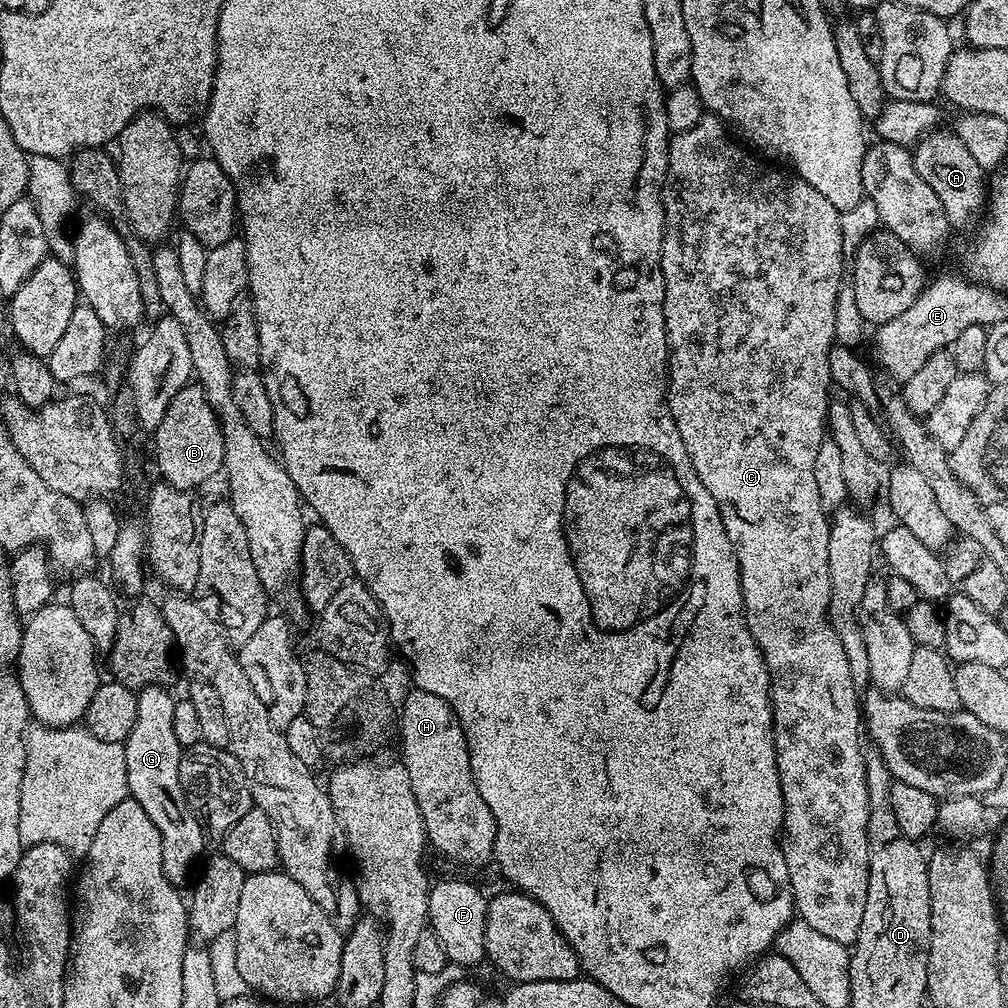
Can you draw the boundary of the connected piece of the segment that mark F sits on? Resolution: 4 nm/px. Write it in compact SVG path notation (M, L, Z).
M440 880L431 885L428 890L428 923L430 931L442 942L449 961L453 965L461 964L468 968L471 964L485 963L488 950L488 901L468 880Z

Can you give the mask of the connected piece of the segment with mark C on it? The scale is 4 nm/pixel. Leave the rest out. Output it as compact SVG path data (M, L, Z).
M705 114L694 126L690 126L690 130L677 132L668 141L668 175L662 185L662 195L664 198L664 241L662 242L662 258L660 259L662 274L664 275L664 325L666 326L666 334L668 335L666 399L668 409L670 409L674 418L674 426L682 438L682 446L686 446L686 454L690 454L690 462L694 466L694 470L698 474L702 486L706 486L706 490L710 490L710 494L720 511L722 526L726 530L726 538L730 538L730 542L732 543L732 549L740 567L744 621L754 638L754 642L758 646L758 650L762 654L762 658L766 662L766 670L770 677L770 686L772 687L772 737L774 738L774 746L776 747L776 765L778 766L778 778L780 779L782 798L784 799L784 824L780 828L778 839L780 849L782 850L782 858L786 858L788 884L792 888L792 903L794 905L795 915L799 919L804 920L808 926L814 926L814 930L819 930L820 933L826 934L826 938L834 938L834 942L842 942L845 946L852 946L856 943L856 935L859 934L860 927L862 926L862 914L866 910L866 890L868 889L868 815L872 807L870 806L870 798L866 794L866 770L864 769L866 752L865 749L860 749L860 736L862 740L862 700L858 695L858 685L856 685L854 678L850 674L850 662L846 662L846 650L842 650L842 642L828 620L828 607L830 606L830 530L828 526L830 520L826 515L826 510L820 505L818 482L814 482L814 457L818 455L818 446L826 438L828 401L830 399L828 388L831 389L833 387L830 374L830 358L828 355L832 346L836 344L836 335L834 334L834 306L838 302L838 294L846 280L846 257L840 226L841 212L834 206L830 206L830 202L826 202L826 198L822 198L822 194L818 194L818 190L814 190L814 186L810 186L810 182L806 182L802 177L793 174L791 171L785 170L784 173L763 172L754 161L748 160L747 154L738 145L727 144L720 137L720 128L722 129L722 122L717 116Z

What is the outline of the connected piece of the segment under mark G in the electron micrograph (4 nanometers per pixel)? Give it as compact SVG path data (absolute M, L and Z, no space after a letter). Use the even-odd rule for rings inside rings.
M164 686L139 689L137 721L123 746L126 754L128 795L146 810L146 818L150 818L156 832L162 834L164 879L169 880L173 886L184 886L184 883L189 883L198 861L205 855L206 841L202 826L198 826L198 818L194 818L186 802L186 794L182 794L182 782L178 778L182 749L174 734L174 706L177 697L171 696L168 691Z

